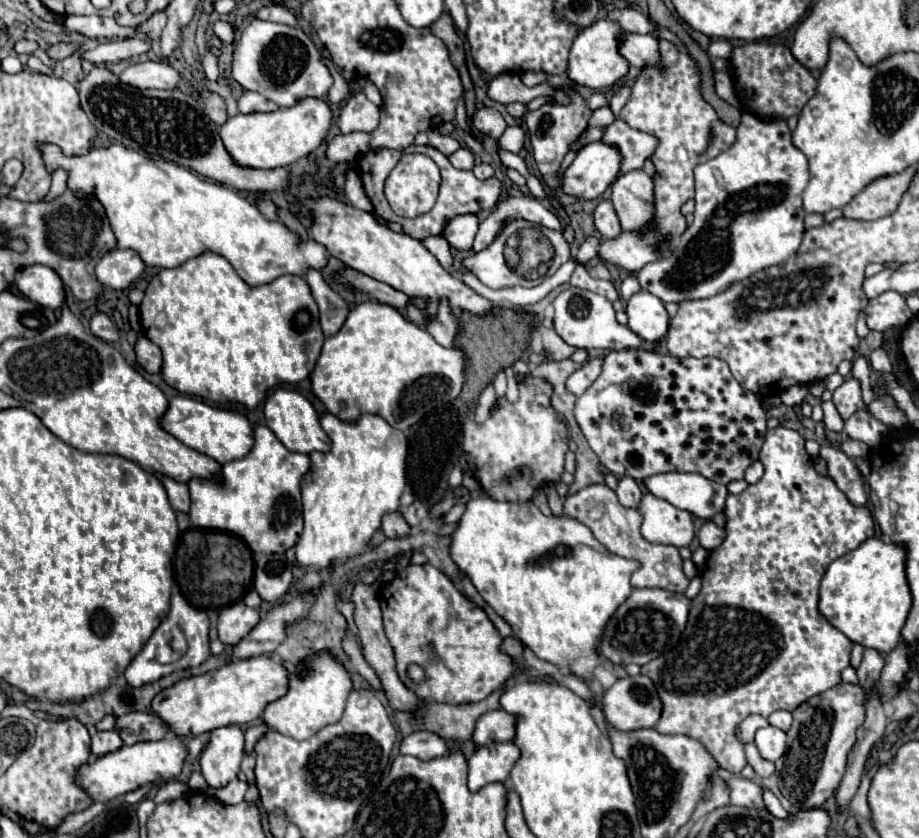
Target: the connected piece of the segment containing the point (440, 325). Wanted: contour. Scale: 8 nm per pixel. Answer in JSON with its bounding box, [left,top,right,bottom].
[426,300,458,348]

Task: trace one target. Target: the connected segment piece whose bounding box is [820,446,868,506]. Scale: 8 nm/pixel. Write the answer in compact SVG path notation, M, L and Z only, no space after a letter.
M822 446L820 456L828 464L828 476L846 494L846 498L854 506L866 506L868 494L864 490L864 482L856 464L840 448L834 448L834 446Z

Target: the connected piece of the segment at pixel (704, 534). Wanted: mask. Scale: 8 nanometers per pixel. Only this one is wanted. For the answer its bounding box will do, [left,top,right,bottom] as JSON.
[698,520,726,552]

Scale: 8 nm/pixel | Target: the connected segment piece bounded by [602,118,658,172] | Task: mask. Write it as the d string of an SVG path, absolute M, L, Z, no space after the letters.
M616 118L610 128L606 128L602 142L618 148L622 156L620 172L642 168L644 160L650 158L654 154L654 148L658 146L658 140L654 136L628 128L624 122L620 122L620 118Z

